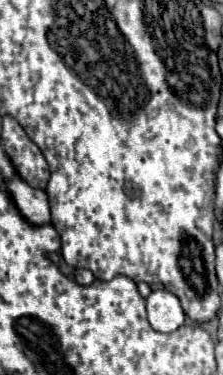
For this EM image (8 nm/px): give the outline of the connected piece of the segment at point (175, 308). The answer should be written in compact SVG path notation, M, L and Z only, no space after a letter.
M157 289L147 297L147 319L155 331L173 333L185 323L185 313L173 293Z

